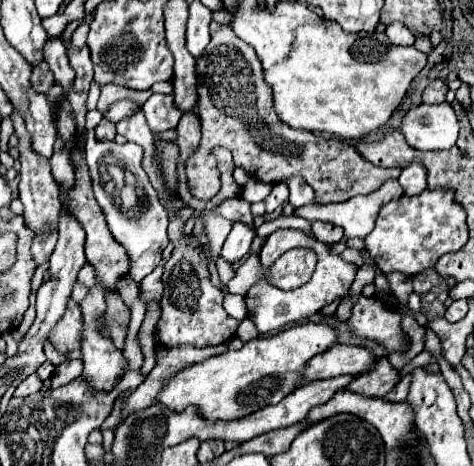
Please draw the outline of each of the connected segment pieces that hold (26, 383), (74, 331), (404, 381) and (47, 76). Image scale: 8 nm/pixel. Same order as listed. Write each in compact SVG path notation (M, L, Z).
M31 374L29 378L25 378L19 386L17 386L17 390L15 390L15 396L31 396L31 394L35 394L39 388L41 388L41 380L39 380L39 376L37 374Z
M69 300L67 324L61 324L61 328L55 328L49 336L49 340L63 354L67 354L71 350L79 350L79 344L83 340L83 320L81 320L77 302Z
M411 374L405 375L399 381L397 386L395 386L395 388L393 388L393 390L391 390L391 392L386 394L384 396L384 398L386 400L389 400L390 402L403 402L403 401L405 401L406 397L408 395L408 390L409 390L411 381L412 381Z
M39 62L37 66L33 66L33 72L31 72L31 86L35 92L39 94L45 94L47 88L51 88L53 84L53 76L51 76L51 70L47 68L47 62Z

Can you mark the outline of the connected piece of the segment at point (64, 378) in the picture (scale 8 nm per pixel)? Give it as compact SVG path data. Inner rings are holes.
M65 360L63 364L59 364L53 372L53 388L59 388L59 386L65 386L67 382L79 378L83 372L83 364L81 360Z

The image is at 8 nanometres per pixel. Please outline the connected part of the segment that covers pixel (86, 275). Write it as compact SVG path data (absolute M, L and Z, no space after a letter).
M86 262L86 265L80 270L77 281L85 285L88 289L94 286L96 282L95 270L88 262Z

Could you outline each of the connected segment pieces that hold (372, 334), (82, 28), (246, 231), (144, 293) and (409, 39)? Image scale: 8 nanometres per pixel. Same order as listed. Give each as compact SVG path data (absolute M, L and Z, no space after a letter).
M375 295L367 298L359 296L351 311L351 326L357 336L375 340L383 344L389 352L407 350L403 346L401 332L401 316L397 310L389 308L387 304Z
M81 22L79 28L75 30L73 38L71 38L71 44L77 46L77 48L85 48L87 46L87 32L89 32L89 24L87 22Z
M235 222L225 244L223 244L223 250L221 250L221 256L231 262L231 264L237 264L241 258L245 258L249 254L249 248L251 248L251 242L255 238L255 226L251 224L245 224L245 222Z
M157 266L149 276L145 276L139 284L139 290L141 290L141 298L143 302L149 306L149 304L161 304L161 298L163 298L163 266Z
M393 22L386 27L386 35L391 44L397 46L411 46L415 42L415 37L410 30L400 22Z

